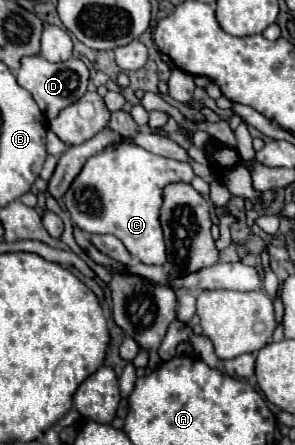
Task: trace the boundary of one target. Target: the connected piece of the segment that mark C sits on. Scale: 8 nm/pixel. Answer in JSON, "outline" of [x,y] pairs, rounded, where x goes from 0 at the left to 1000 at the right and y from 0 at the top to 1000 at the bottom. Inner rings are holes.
{"outline":[[[424,306],[403,324],[363,328],[342,346],[308,351],[254,409],[234,418],[220,436],[220,463],[241,481],[241,494],[302,526],[383,526],[397,530],[444,575],[464,575],[485,593],[549,598],[566,587],[563,551],[553,544],[553,517],[539,503],[539,472],[553,458],[553,418],[593,409],[647,409],[661,400],[654,382],[627,364],[600,364],[586,355],[532,351],[451,319],[444,306]]]}

